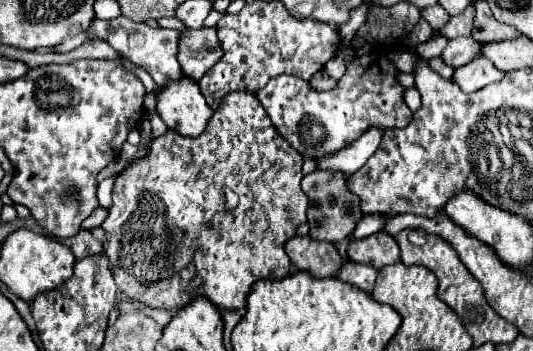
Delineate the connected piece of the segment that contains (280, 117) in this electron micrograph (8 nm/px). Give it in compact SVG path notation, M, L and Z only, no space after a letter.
M374 50L368 56L354 58L346 66L346 74L338 86L328 92L306 90L306 80L296 76L278 76L256 92L266 114L276 130L296 148L304 158L318 158L336 152L354 142L366 128L406 128L412 112L402 98L404 88L396 82L396 68L388 60L386 50Z

